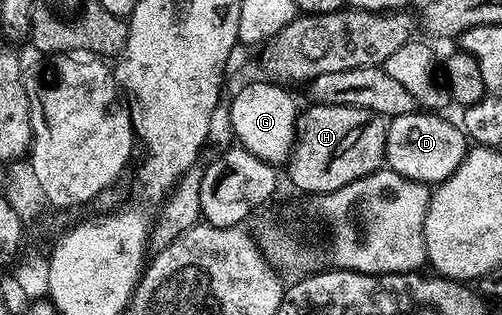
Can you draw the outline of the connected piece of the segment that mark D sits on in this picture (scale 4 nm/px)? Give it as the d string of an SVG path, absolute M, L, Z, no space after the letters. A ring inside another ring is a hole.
M417 111L388 121L384 159L387 168L408 181L439 183L460 166L469 148L466 134L459 124L451 125L444 115L432 111Z

